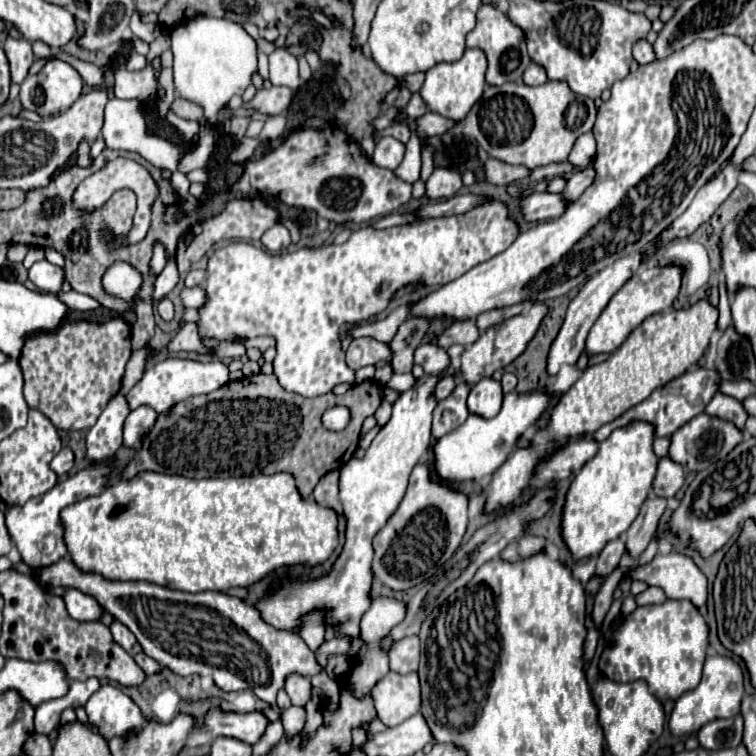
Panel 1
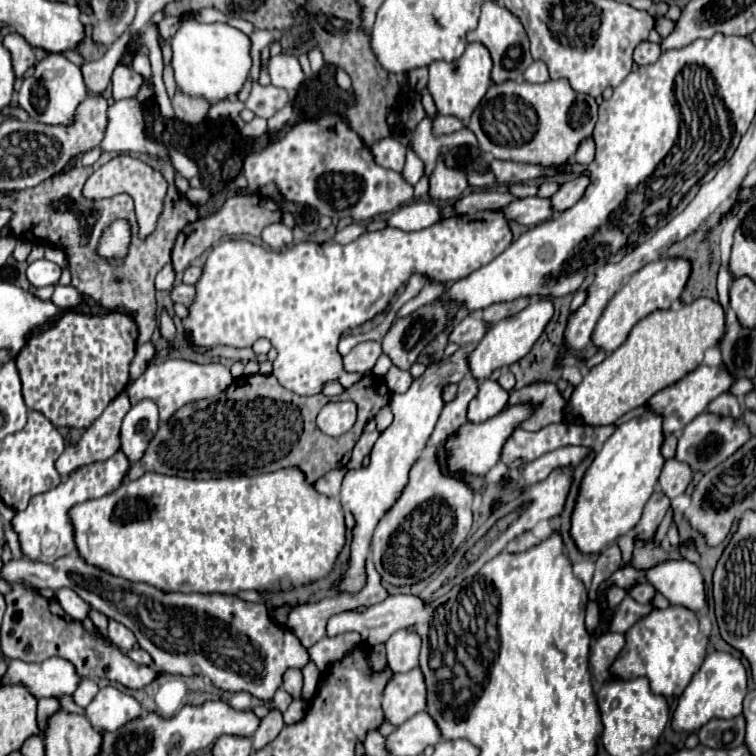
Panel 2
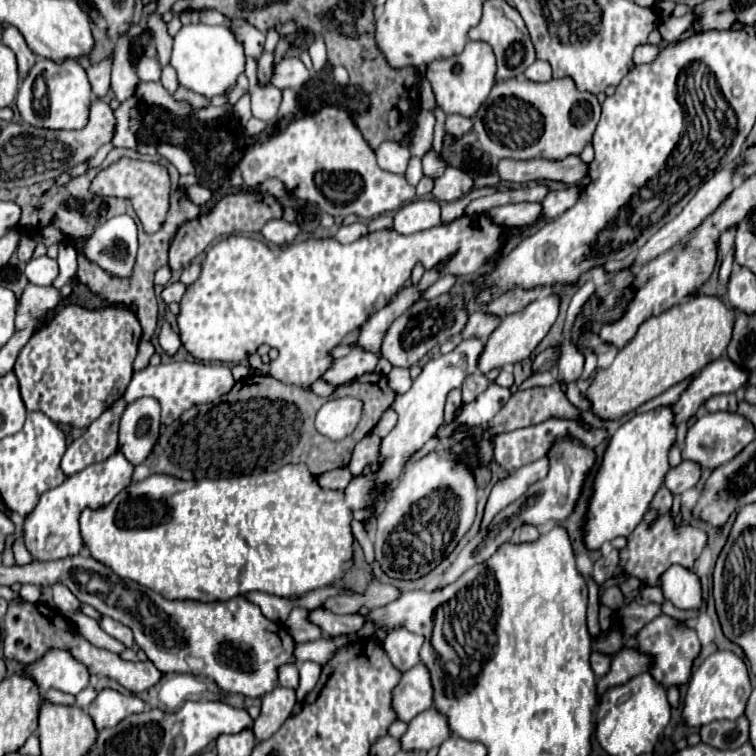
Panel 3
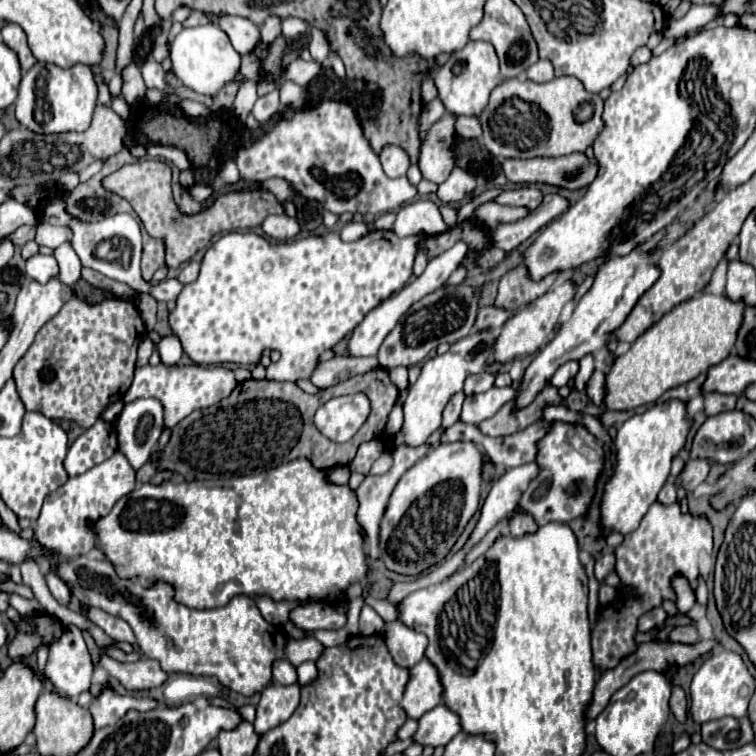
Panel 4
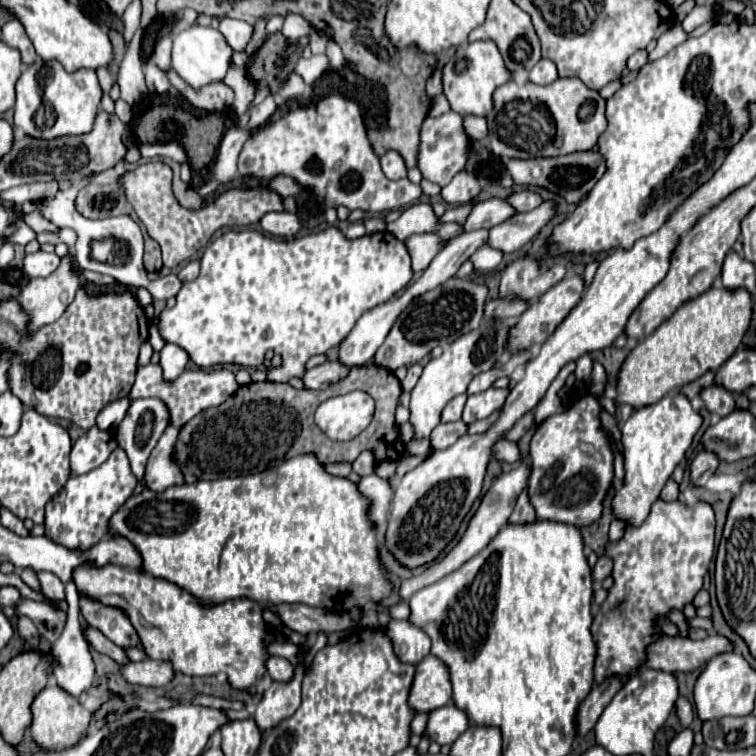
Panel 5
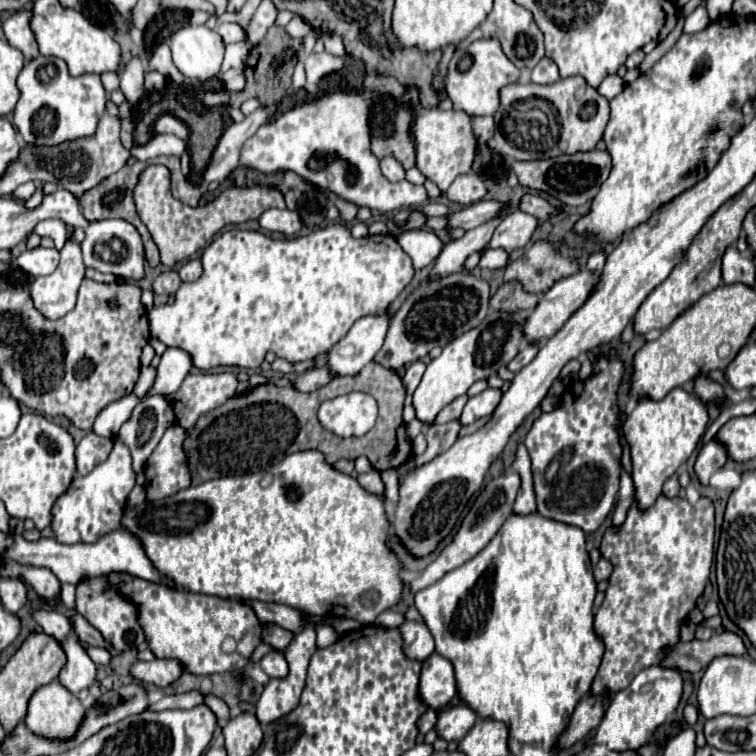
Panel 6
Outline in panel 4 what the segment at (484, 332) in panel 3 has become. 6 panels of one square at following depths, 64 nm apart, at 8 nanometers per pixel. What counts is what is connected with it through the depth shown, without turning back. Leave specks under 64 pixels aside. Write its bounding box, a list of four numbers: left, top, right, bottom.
[476,306,510,330]

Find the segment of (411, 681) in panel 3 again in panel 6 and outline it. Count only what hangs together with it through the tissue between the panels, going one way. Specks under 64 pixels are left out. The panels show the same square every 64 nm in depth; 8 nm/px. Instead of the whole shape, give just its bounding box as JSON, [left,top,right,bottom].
[420,654,456,708]

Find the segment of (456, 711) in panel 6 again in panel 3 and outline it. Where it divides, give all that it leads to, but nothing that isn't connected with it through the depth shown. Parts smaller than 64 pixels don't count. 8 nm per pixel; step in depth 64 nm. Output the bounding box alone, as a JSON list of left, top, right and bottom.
[400,708,452,752]

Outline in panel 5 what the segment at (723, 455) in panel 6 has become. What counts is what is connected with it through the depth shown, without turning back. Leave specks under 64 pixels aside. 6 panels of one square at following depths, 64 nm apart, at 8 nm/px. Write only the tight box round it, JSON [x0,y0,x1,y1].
[690,450,720,486]

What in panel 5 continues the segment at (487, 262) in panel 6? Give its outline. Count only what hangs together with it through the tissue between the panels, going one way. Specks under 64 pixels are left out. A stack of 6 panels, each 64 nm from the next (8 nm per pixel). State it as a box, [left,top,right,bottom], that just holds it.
[472,244,504,272]

